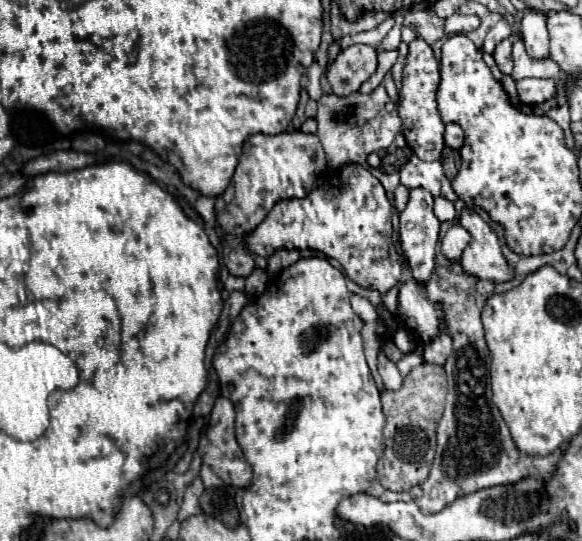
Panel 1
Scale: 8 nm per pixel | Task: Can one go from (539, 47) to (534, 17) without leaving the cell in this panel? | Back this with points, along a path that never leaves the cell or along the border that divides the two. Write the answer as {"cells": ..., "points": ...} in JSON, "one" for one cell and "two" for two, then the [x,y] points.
{"cells":"one","points":[[540,44]]}

